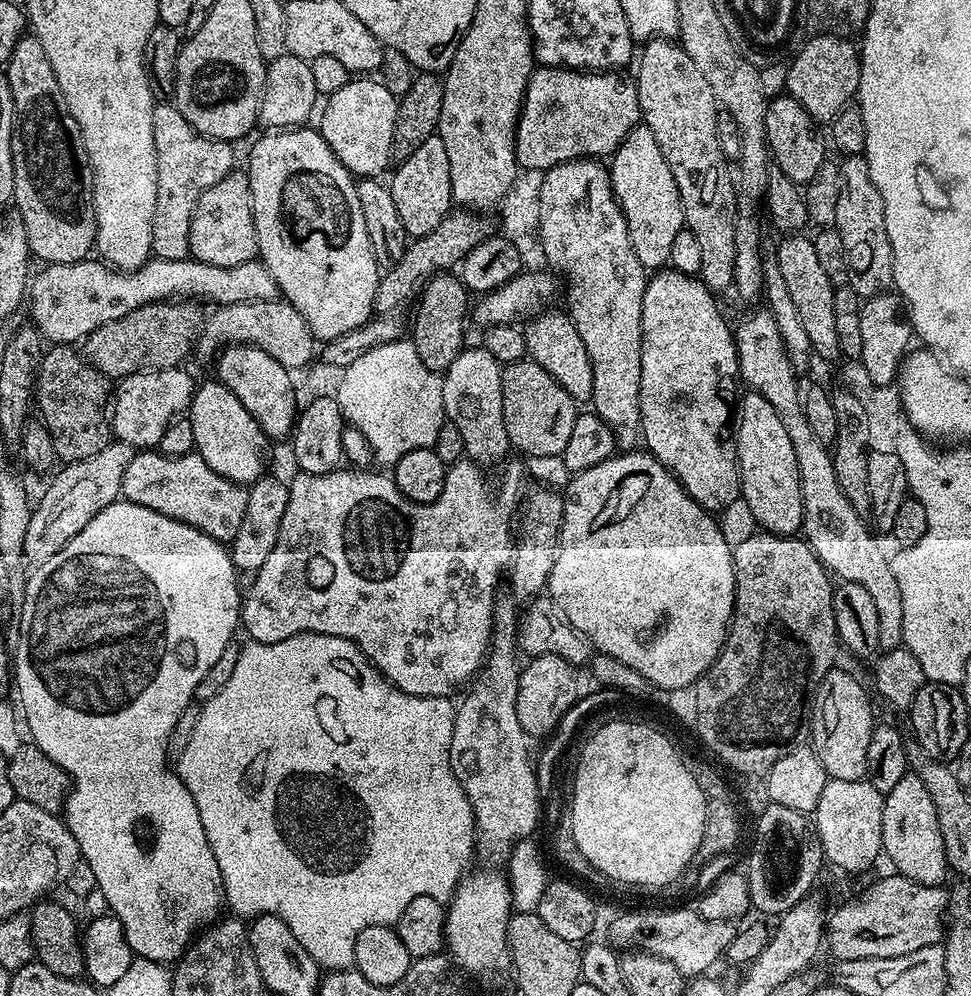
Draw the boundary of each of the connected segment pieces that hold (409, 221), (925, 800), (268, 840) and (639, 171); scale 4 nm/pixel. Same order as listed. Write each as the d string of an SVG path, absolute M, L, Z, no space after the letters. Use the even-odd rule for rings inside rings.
M425 135L419 146L399 161L397 168L400 169L393 174L390 189L402 226L409 237L428 236L454 208L450 190L450 162L440 135Z
M909 774L894 786L891 795L884 801L882 814L883 855L893 864L901 876L910 878L922 886L940 886L950 876L946 850L942 846L942 834L936 830L936 811L922 778Z
M303 632L294 638L286 638L282 642L273 644L258 644L255 642L245 643L240 648L240 657L234 666L234 674L226 681L226 686L214 694L214 698L203 701L198 723L194 726L194 734L182 750L182 754L175 761L174 771L180 780L190 790L190 798L194 798L194 806L198 806L198 815L202 817L202 830L206 830L206 842L210 842L210 850L214 850L214 858L218 858L218 870L222 870L222 882L224 883L224 898L229 909L233 908L235 915L240 918L255 918L258 916L277 916L290 926L290 934L298 938L298 942L314 958L316 963L324 970L348 970L355 965L354 942L366 926L382 926L383 924L392 926L398 918L402 918L402 910L414 902L414 898L425 896L444 902L456 891L460 881L464 879L474 860L474 849L478 844L476 835L476 819L472 813L472 803L468 800L468 795L464 792L464 787L458 782L458 778L452 769L450 762L450 742L454 734L454 718L456 708L453 701L447 696L411 696L402 690L398 690L389 680L384 679L384 675L377 668L372 667L372 663L362 654L362 650L346 638L338 638L330 634L314 634L313 632Z
M643 122L632 128L618 150L612 153L610 175L612 193L624 212L630 230L630 246L634 246L638 262L642 262L645 270L663 269L668 264L674 237L686 225L674 174L670 174L670 166L666 166L666 158L662 158L662 150L658 150L653 132Z

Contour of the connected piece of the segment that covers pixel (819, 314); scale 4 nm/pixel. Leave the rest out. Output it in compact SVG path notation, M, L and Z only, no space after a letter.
M788 234L777 243L778 267L782 270L787 289L790 290L791 301L802 320L803 329L810 338L810 346L817 357L824 360L841 359L838 346L838 330L834 323L834 294L836 288L826 278L826 270L814 251L812 240L804 234Z

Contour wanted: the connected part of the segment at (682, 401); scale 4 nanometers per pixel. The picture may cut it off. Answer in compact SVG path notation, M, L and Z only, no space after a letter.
M660 270L656 276L647 281L644 286L642 298L642 378L640 379L640 431L642 444L646 451L659 462L672 477L680 483L703 508L713 514L720 514L723 508L728 508L732 503L737 503L740 496L740 467L736 461L736 437L734 435L734 409L738 404L738 377L740 363L736 357L736 338L733 329L728 328L720 308L716 305L717 297L712 293L704 281L696 276L684 276L675 270Z

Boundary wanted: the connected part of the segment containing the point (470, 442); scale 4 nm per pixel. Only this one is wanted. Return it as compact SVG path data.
M483 346L465 347L442 373L442 406L447 423L458 426L464 443L464 456L481 465L499 465L510 452L506 422L502 414L502 366Z

